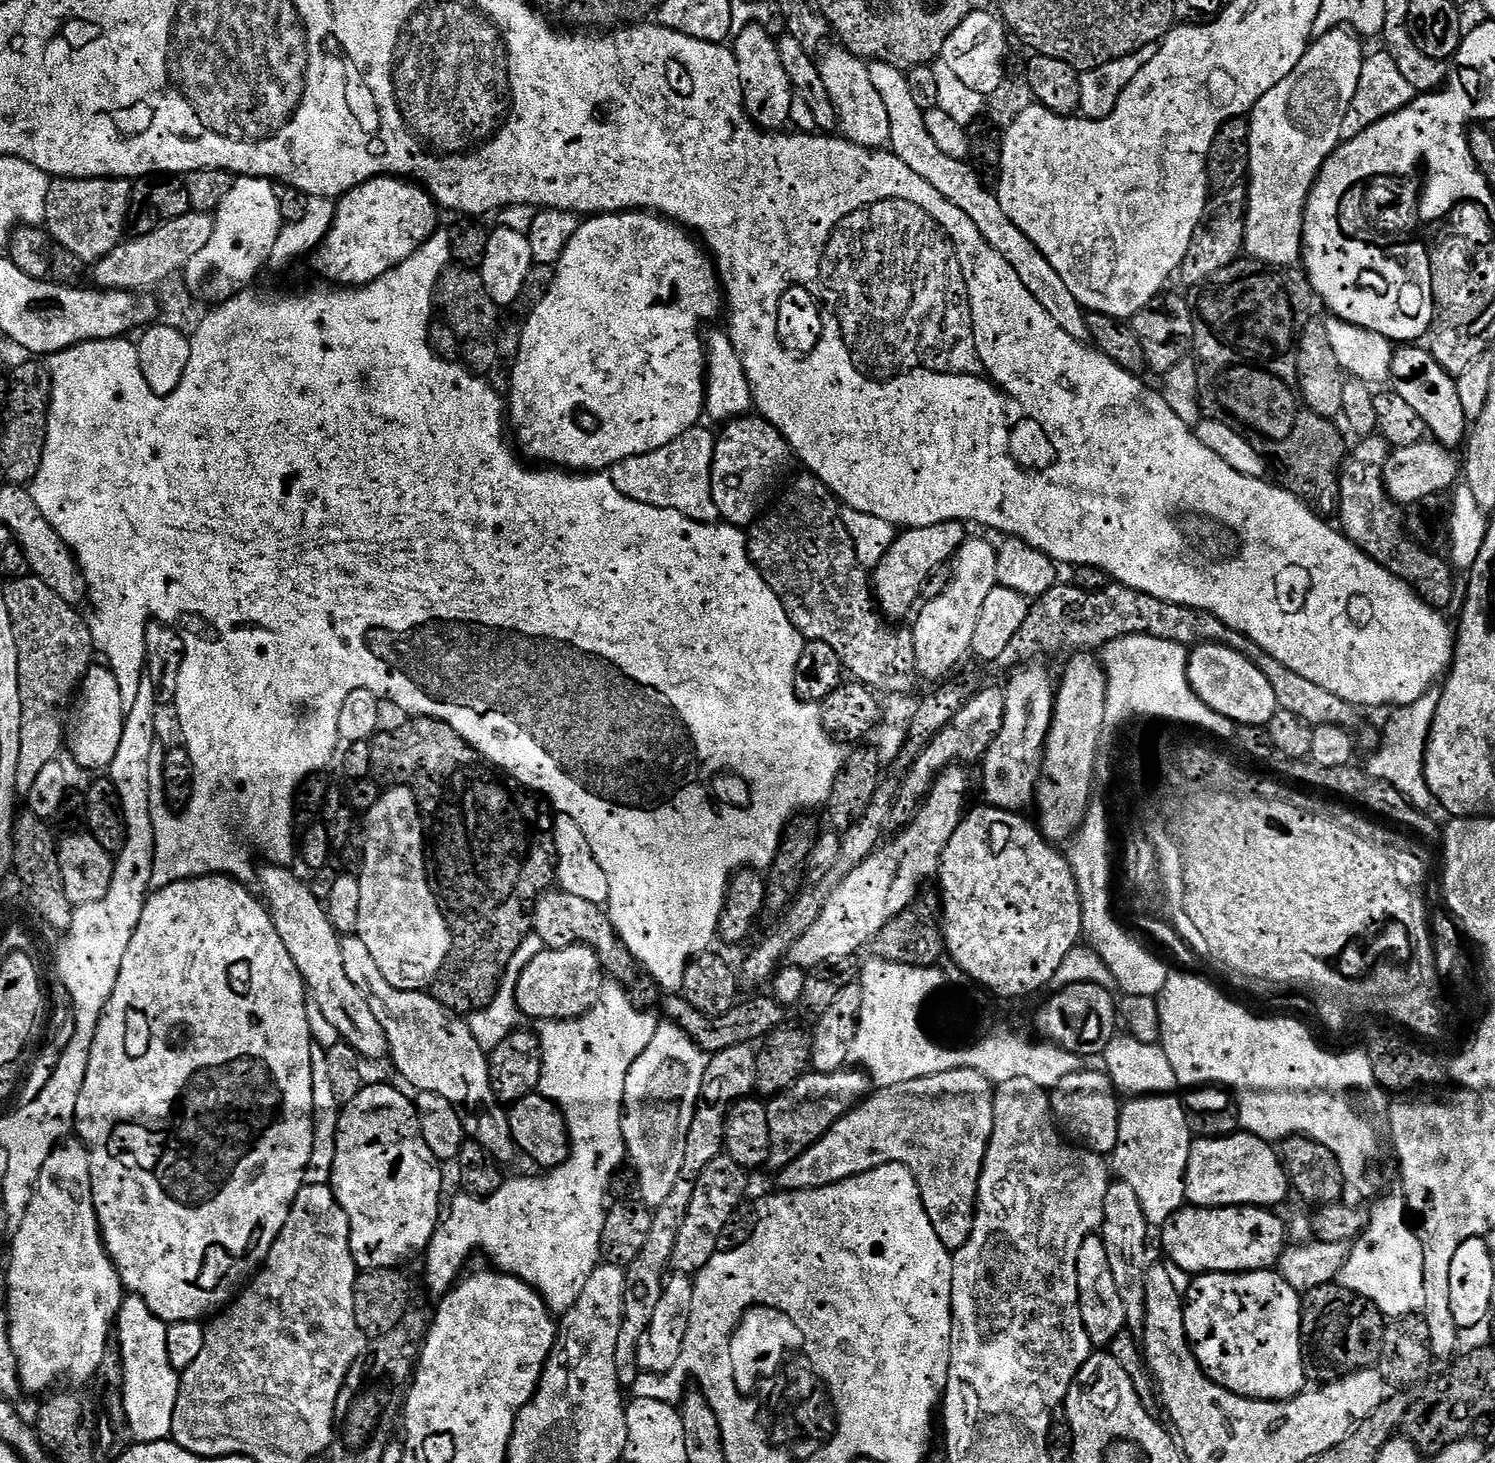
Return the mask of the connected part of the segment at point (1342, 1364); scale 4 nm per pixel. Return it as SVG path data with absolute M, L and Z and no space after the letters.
M1338 1282L1323 1284L1316 1289L1303 1293L1300 1306L1300 1349L1304 1355L1304 1374L1309 1381L1319 1382L1321 1385L1331 1384L1343 1376L1361 1372L1380 1363L1382 1342L1386 1317L1362 1294L1354 1294L1354 1290L1346 1290Z

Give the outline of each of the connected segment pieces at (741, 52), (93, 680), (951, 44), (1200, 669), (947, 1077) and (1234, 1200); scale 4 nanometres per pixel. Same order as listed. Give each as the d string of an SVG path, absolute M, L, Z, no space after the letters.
M753 23L734 36L734 51L738 70L744 86L744 108L757 126L764 130L780 130L789 123L794 97L792 83L786 74L780 57L779 43L766 30Z
M92 665L81 681L82 709L78 712L78 722L83 732L69 731L66 736L68 751L70 750L77 764L86 770L103 771L112 764L121 742L126 715L126 698L124 700L122 696L119 675L107 665L101 665Z
M995 11L975 12L946 38L946 46L942 53L942 59L954 74L970 90L978 90L986 98L992 95L1004 84L1004 59L1008 56L1009 29L1003 19Z
M1198 644L1191 649L1188 658L1188 681L1190 686L1218 714L1231 720L1233 725L1255 724L1267 726L1270 718L1278 710L1274 686L1266 679L1266 674L1250 662L1238 650L1230 650L1221 644Z
M946 1070L926 1078L914 1078L914 1082L898 1082L889 1088L876 1088L865 1096L818 1143L810 1146L810 1150L790 1162L790 1166L779 1169L779 1187L789 1192L797 1192L800 1188L821 1188L849 1180L878 1166L901 1164L914 1174L926 1214L930 1214L930 1222L934 1222L934 1231L938 1238L942 1238L942 1246L955 1250L966 1246L974 1230L980 1175L993 1130L994 1085L978 1070Z
M1240 1130L1231 1136L1196 1138L1189 1152L1189 1164L1185 1172L1187 1203L1198 1208L1254 1208L1271 1209L1290 1196L1290 1181L1280 1159L1279 1151L1269 1141Z

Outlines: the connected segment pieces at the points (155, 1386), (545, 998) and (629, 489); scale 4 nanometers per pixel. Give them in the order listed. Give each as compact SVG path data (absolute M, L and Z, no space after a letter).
M125 1295L114 1325L124 1363L124 1405L133 1441L153 1444L167 1440L174 1426L174 1406L180 1393L181 1373L170 1362L167 1349L169 1325L152 1313L141 1296Z
M585 944L566 946L565 949L541 950L524 969L516 981L516 1007L520 1009L521 1017L528 1016L533 1022L541 1020L579 1020L598 1002L600 991L606 983L606 973L600 967L596 952Z
M705 426L686 430L674 442L641 456L631 456L612 465L610 475L614 486L626 498L646 506L678 510L694 522L714 524L720 520L720 511L712 493L712 463L717 437Z

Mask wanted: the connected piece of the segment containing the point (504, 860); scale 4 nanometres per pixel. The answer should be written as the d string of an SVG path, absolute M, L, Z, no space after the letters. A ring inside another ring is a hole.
M409 718L404 726L394 730L393 733L381 732L372 737L372 776L375 777L381 785L395 786L398 788L408 788L416 796L416 805L420 808L420 814L424 822L424 827L430 833L430 840L436 843L436 848L440 852L431 853L430 864L434 869L434 891L436 901L442 910L442 914L448 923L448 929L452 935L452 949L448 952L448 957L444 963L443 970L434 981L434 995L436 1001L440 1003L449 1012L461 1017L467 1018L472 1013L485 1008L493 998L496 997L496 991L500 989L500 981L505 979L508 963L516 956L516 951L524 944L524 939L530 936L533 931L533 921L530 919L530 913L533 911L533 905L538 897L549 891L556 880L556 861L554 859L554 845L547 831L536 825L536 820L520 805L520 796L517 785L505 773L497 769L494 772L488 772L464 744L460 744L462 737L448 725L447 720L438 720L435 718Z

